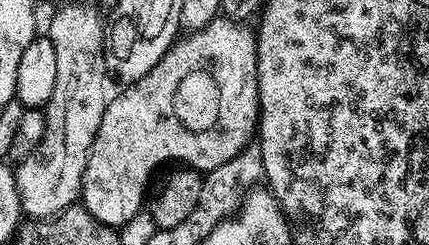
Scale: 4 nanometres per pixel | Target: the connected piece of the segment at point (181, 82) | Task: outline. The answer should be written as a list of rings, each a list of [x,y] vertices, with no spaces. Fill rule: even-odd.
[[[216,18],[209,21],[204,28],[188,31],[186,33],[187,37],[184,35],[182,38],[176,39],[171,49],[161,58],[161,62],[157,62],[157,66],[153,66],[153,70],[149,70],[149,74],[145,74],[145,78],[130,81],[124,87],[127,88],[124,92],[123,89],[116,91],[113,102],[109,102],[109,106],[101,118],[101,126],[97,126],[97,138],[93,138],[91,154],[87,159],[81,204],[82,207],[89,210],[89,214],[93,214],[95,218],[102,221],[103,224],[110,225],[111,228],[122,229],[123,225],[129,222],[129,218],[133,218],[133,214],[137,214],[144,207],[143,195],[147,192],[147,183],[150,182],[151,175],[162,164],[168,163],[167,165],[170,165],[172,162],[178,162],[180,165],[197,168],[200,172],[206,174],[213,171],[217,166],[232,160],[234,156],[252,143],[259,123],[259,83],[257,82],[257,42],[255,41],[255,32],[252,29],[247,29],[247,27],[246,23],[236,19]]]

